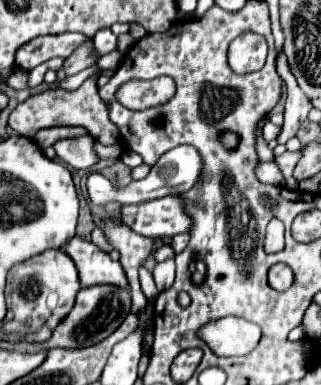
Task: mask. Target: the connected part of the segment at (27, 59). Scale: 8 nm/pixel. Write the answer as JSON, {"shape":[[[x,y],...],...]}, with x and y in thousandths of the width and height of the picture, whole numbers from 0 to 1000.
{"shape":[[[187,86],[184,91],[143,91],[100,101],[100,112],[75,112],[62,132],[50,132],[50,174],[75,184],[100,184],[125,164],[181,148],[199,138],[199,148],[218,148],[249,117],[274,106],[268,91],[237,86]]]}

